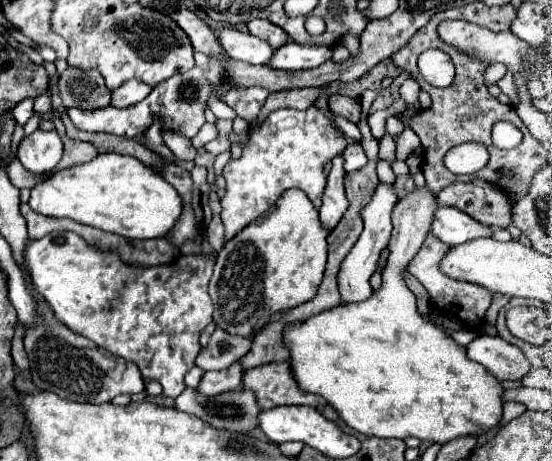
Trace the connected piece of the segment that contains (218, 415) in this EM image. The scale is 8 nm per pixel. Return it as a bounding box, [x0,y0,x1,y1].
[175,388,259,432]

